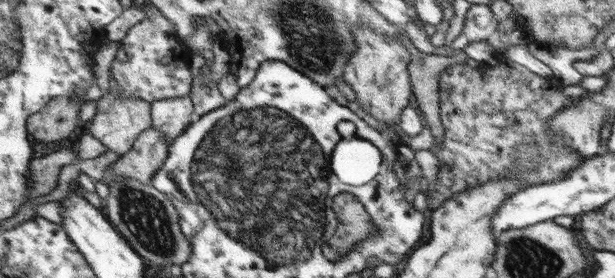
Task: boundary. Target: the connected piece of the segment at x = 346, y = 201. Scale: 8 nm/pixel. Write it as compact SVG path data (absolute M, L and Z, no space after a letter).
M341 193L336 198L335 211L340 227L334 237L323 246L323 251L331 260L340 259L342 254L351 250L360 240L378 231L372 224L372 217L352 193Z

